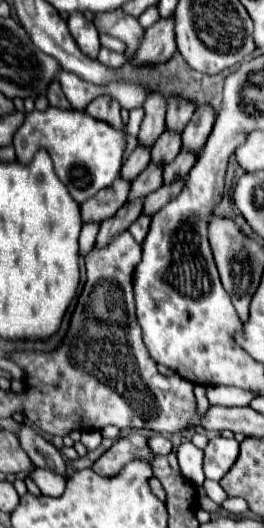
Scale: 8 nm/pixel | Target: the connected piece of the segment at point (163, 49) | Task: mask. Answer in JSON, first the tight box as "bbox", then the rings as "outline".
{"bbox":[133,17,175,63],"outline":[[[175,17],[159,19],[155,25],[151,25],[145,31],[145,37],[139,45],[137,55],[133,57],[133,63],[161,63],[167,61],[175,51]]]}

